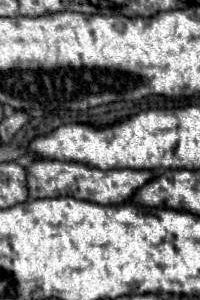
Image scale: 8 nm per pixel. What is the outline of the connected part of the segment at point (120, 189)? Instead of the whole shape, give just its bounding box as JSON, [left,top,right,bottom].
[28,159,156,205]

